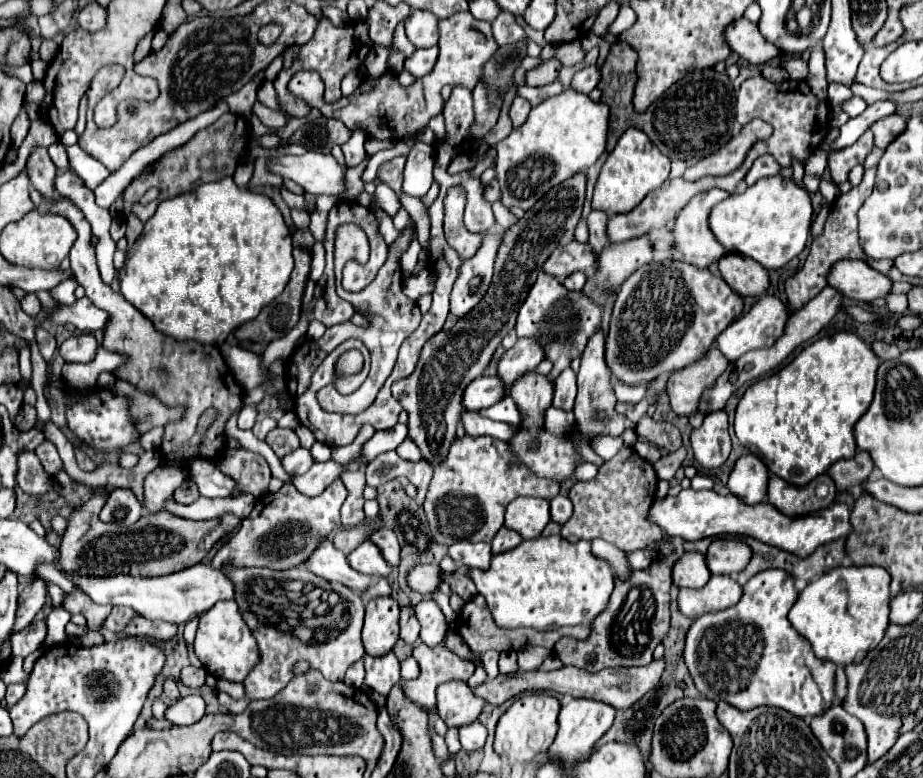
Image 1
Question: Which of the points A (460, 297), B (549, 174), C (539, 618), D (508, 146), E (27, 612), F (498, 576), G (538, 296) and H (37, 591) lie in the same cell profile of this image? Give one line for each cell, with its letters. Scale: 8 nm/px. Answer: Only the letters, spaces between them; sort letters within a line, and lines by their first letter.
A
B D
C F
E H
G

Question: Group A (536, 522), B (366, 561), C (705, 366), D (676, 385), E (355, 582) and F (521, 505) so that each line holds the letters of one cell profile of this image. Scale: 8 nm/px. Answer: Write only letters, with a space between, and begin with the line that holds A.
A F
B
C D
E

